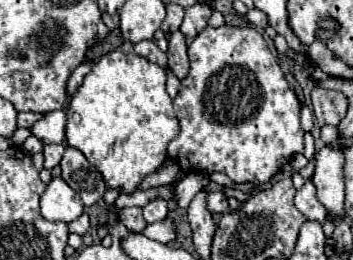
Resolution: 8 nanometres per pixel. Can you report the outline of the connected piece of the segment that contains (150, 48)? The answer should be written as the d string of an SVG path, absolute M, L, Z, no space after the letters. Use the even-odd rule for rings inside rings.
M143 40L143 42L135 44L135 52L137 52L139 56L147 58L149 62L155 62L155 64L159 64L161 68L167 68L167 56L165 56L165 52L161 52L161 50L157 48L157 44L155 44L153 40Z

